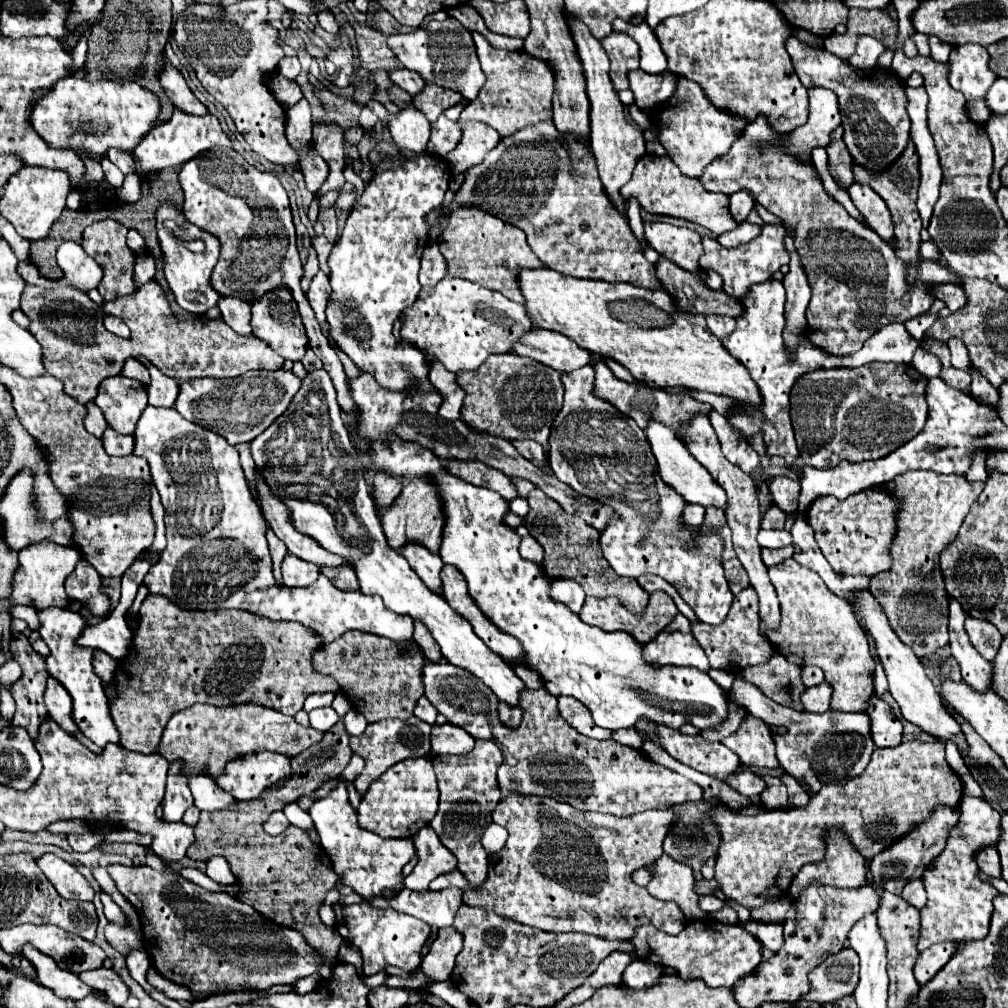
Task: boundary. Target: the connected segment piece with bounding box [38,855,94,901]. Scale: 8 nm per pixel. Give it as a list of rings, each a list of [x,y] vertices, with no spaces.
[[[42,855],[38,859],[38,867],[46,875],[46,879],[54,885],[60,897],[92,901],[94,891],[90,883],[80,875],[80,871],[72,863],[60,859],[58,855]]]

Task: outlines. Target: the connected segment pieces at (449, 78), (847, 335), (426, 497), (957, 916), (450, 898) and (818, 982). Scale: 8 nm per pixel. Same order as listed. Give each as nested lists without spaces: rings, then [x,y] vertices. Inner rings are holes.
[[[452,17],[446,21],[430,21],[426,27],[420,27],[410,33],[390,35],[388,47],[392,49],[392,53],[400,59],[400,63],[406,69],[416,71],[426,81],[454,89],[470,101],[478,95],[478,91],[486,83],[486,75],[482,73],[480,61],[476,57],[472,35]]]
[[[758,117],[754,123],[750,123],[742,137],[738,137],[734,141],[734,145],[730,147],[730,151],[722,157],[718,157],[718,161],[712,161],[706,167],[706,173],[702,173],[702,177],[698,177],[698,181],[702,181],[702,187],[706,191],[718,191],[718,193],[726,193],[732,195],[736,191],[746,189],[756,203],[760,203],[762,207],[766,207],[770,213],[774,213],[776,217],[782,219],[784,225],[788,225],[790,233],[794,233],[794,247],[798,249],[800,255],[800,263],[808,275],[808,283],[812,287],[812,299],[810,299],[810,307],[806,313],[808,319],[808,339],[814,347],[818,349],[826,349],[826,353],[830,355],[850,355],[856,353],[858,349],[862,349],[864,341],[868,337],[872,337],[878,329],[882,329],[888,323],[904,323],[912,317],[922,315],[924,311],[930,309],[930,303],[934,301],[932,295],[928,293],[932,283],[956,283],[956,275],[938,265],[936,261],[922,261],[920,263],[920,281],[916,287],[908,287],[906,285],[906,267],[904,261],[896,255],[894,247],[886,241],[882,241],[872,229],[868,229],[866,225],[862,225],[860,221],[856,221],[854,217],[850,217],[846,213],[846,209],[836,203],[832,197],[826,195],[822,181],[818,181],[816,169],[812,163],[798,163],[796,159],[784,155],[778,147],[776,147],[776,139],[782,139],[788,135],[780,135],[774,129],[770,129],[770,125],[766,123],[764,117]],[[758,143],[766,145],[766,149],[758,149]]]
[[[426,477],[408,481],[402,493],[396,497],[396,501],[382,515],[382,527],[386,533],[388,545],[396,551],[410,541],[418,541],[424,547],[428,547],[432,553],[438,553],[440,541],[442,541],[442,525],[444,525],[442,497],[438,497],[438,489],[434,489],[434,483],[426,481]]]
[[[964,797],[960,823],[954,827],[946,849],[938,859],[934,859],[934,869],[924,871],[924,885],[928,893],[928,903],[920,911],[920,939],[918,949],[928,949],[940,941],[974,941],[986,937],[990,917],[992,917],[992,899],[998,891],[980,881],[978,865],[974,855],[986,845],[996,845],[1000,835],[1000,813],[982,797]]]
[[[448,887],[442,891],[410,891],[404,889],[392,901],[384,901],[382,897],[372,899],[374,907],[392,907],[396,911],[408,913],[426,921],[432,929],[448,927],[454,921],[458,907],[462,905],[462,889]]]
[[[844,947],[834,957],[828,957],[810,973],[810,993],[806,995],[808,1001],[830,1003],[852,995],[858,985],[858,955],[854,949]]]

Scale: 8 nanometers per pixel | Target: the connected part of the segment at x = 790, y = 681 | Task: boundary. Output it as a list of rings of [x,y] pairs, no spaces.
[[[774,651],[766,665],[750,665],[750,669],[742,669],[738,677],[762,689],[762,693],[766,693],[766,697],[772,701],[796,711],[804,711],[800,695],[806,687],[800,679],[800,671],[802,667],[786,661],[784,655]]]

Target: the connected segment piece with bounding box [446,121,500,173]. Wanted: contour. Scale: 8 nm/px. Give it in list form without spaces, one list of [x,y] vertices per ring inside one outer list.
[[[474,123],[474,125],[462,125],[462,137],[446,155],[446,161],[450,165],[452,173],[464,173],[466,169],[478,165],[484,161],[484,155],[492,151],[500,141],[500,135],[496,129],[490,129],[488,125]]]

